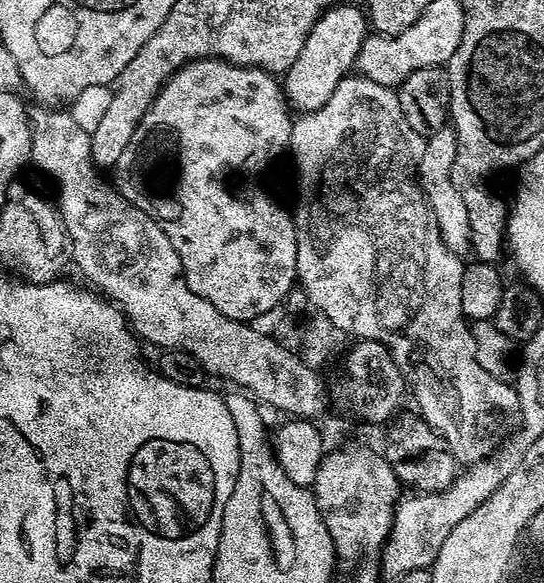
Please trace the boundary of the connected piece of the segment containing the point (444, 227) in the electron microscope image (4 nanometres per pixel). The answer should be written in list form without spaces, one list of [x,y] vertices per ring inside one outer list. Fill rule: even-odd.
[[[443,127],[428,137],[423,158],[417,167],[417,182],[421,185],[421,193],[425,196],[429,209],[433,212],[433,220],[439,228],[439,234],[447,250],[451,250],[456,256],[464,257],[470,251],[471,226],[467,222],[467,206],[463,206],[463,198],[453,175],[456,153],[457,136],[453,133],[452,127]]]

